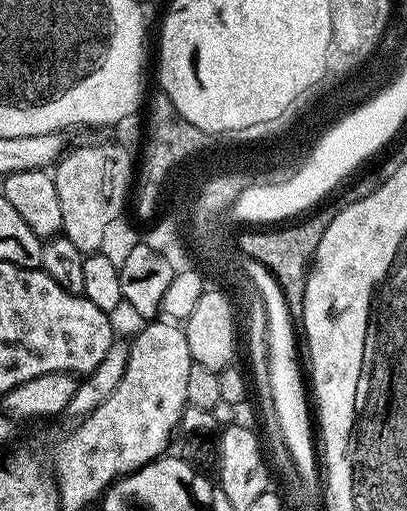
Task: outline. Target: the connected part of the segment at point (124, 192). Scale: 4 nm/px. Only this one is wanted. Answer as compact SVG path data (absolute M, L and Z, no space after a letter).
M85 144L82 148L73 148L64 153L55 164L51 175L55 194L59 196L59 211L63 214L61 232L75 244L83 254L93 254L105 240L105 231L116 222L125 208L125 199L129 196L129 183L135 176L135 160L121 144Z

